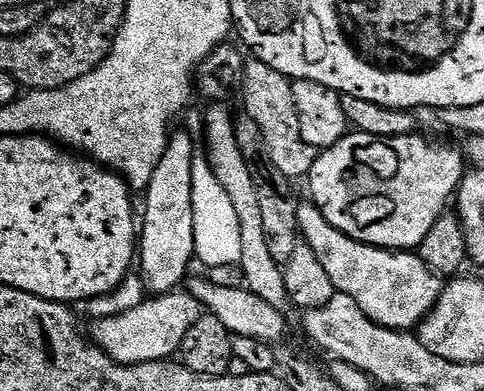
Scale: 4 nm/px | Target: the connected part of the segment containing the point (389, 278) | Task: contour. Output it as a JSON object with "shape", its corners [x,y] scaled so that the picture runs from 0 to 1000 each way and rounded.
{"shape":[[[647,524],[618,527],[616,550],[616,586],[622,609],[645,637],[645,647],[653,647],[661,678],[669,678],[669,691],[678,696],[692,747],[700,754],[727,760],[727,770],[736,770],[736,780],[744,780],[744,790],[752,790],[752,801],[773,826],[783,826],[785,834],[812,847],[845,849],[849,841],[862,839],[913,757],[915,716],[888,693],[884,678],[876,678],[876,668],[866,662],[862,650],[808,642],[787,632],[762,632],[758,621],[740,621],[702,586],[686,578],[665,552],[661,535]]]}

